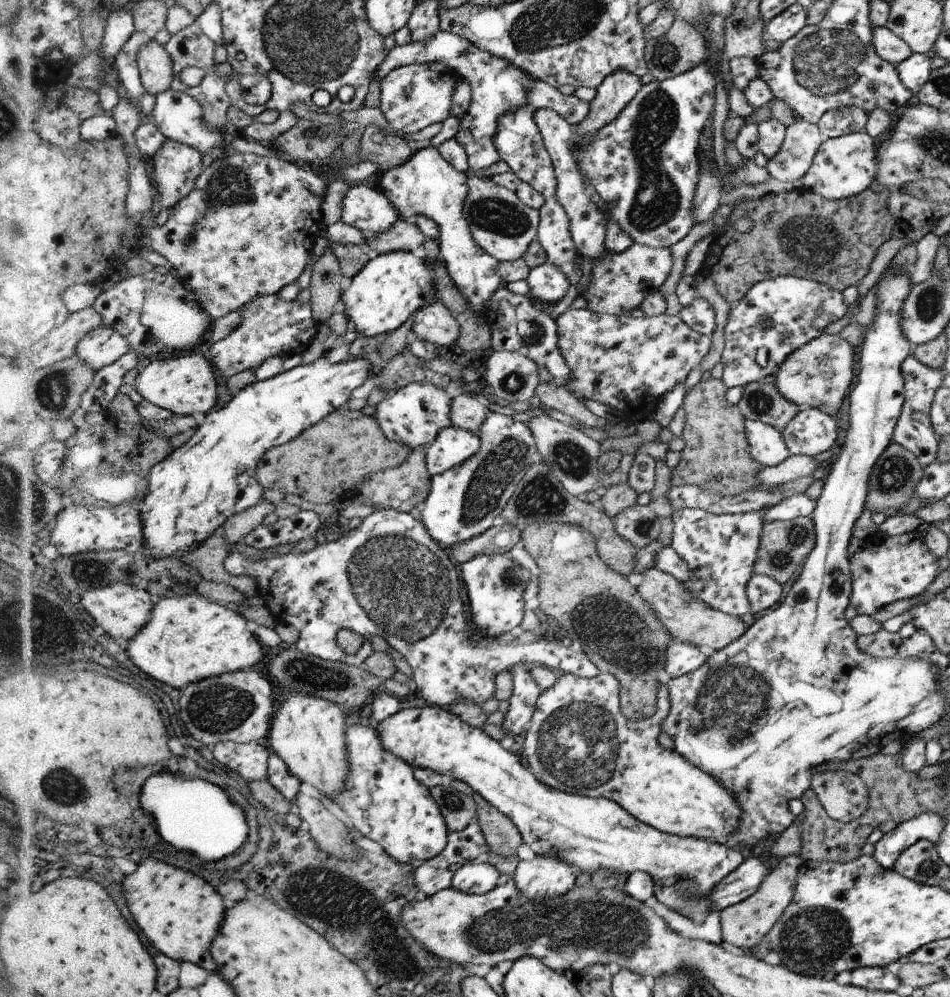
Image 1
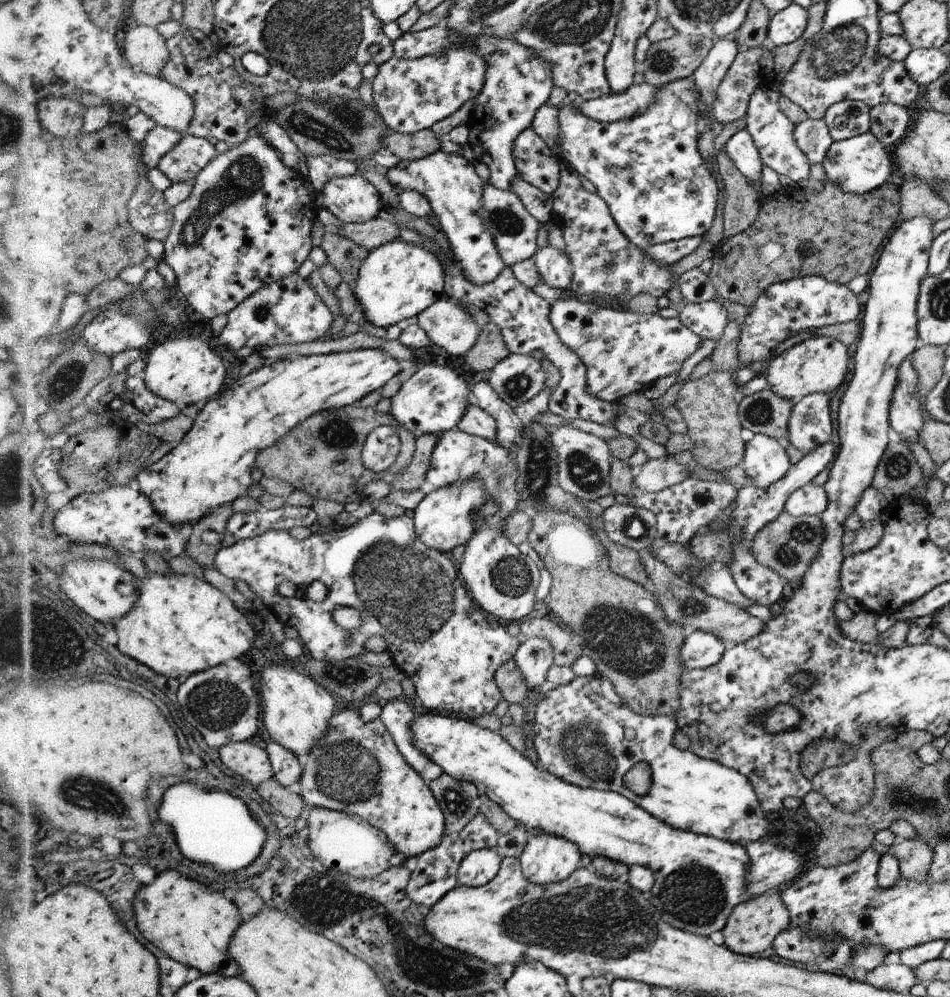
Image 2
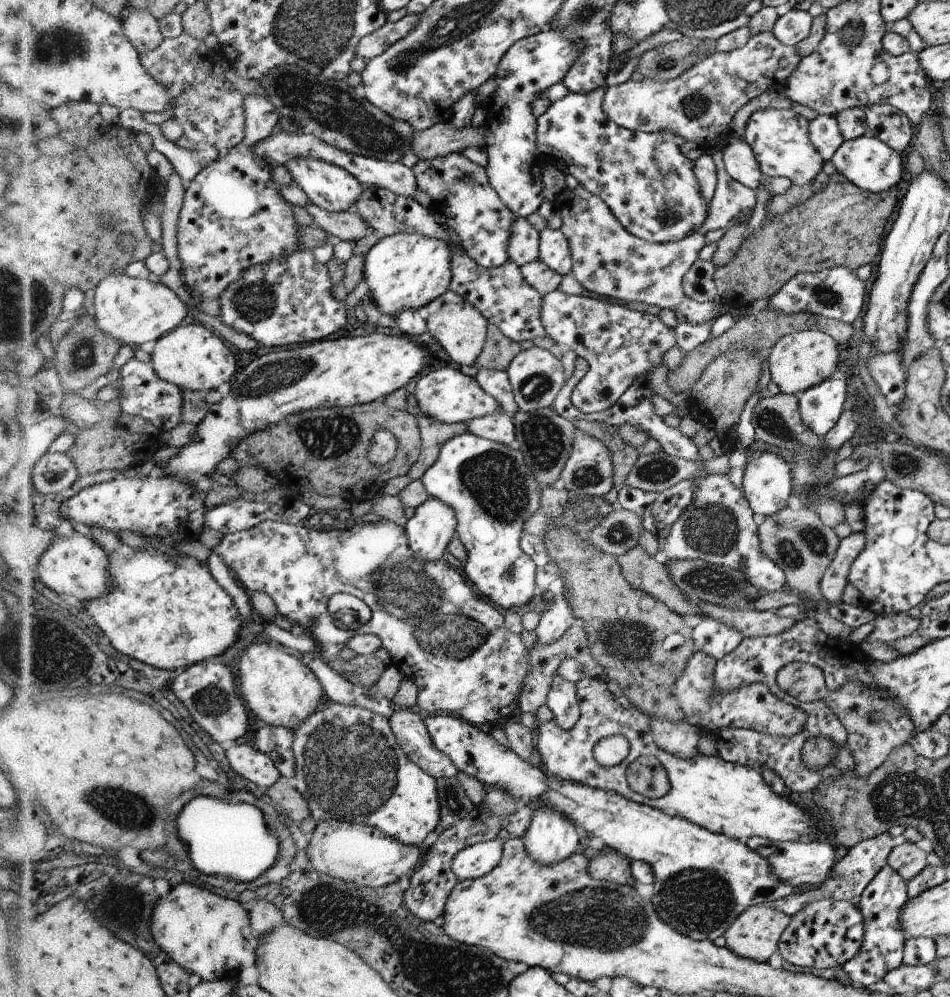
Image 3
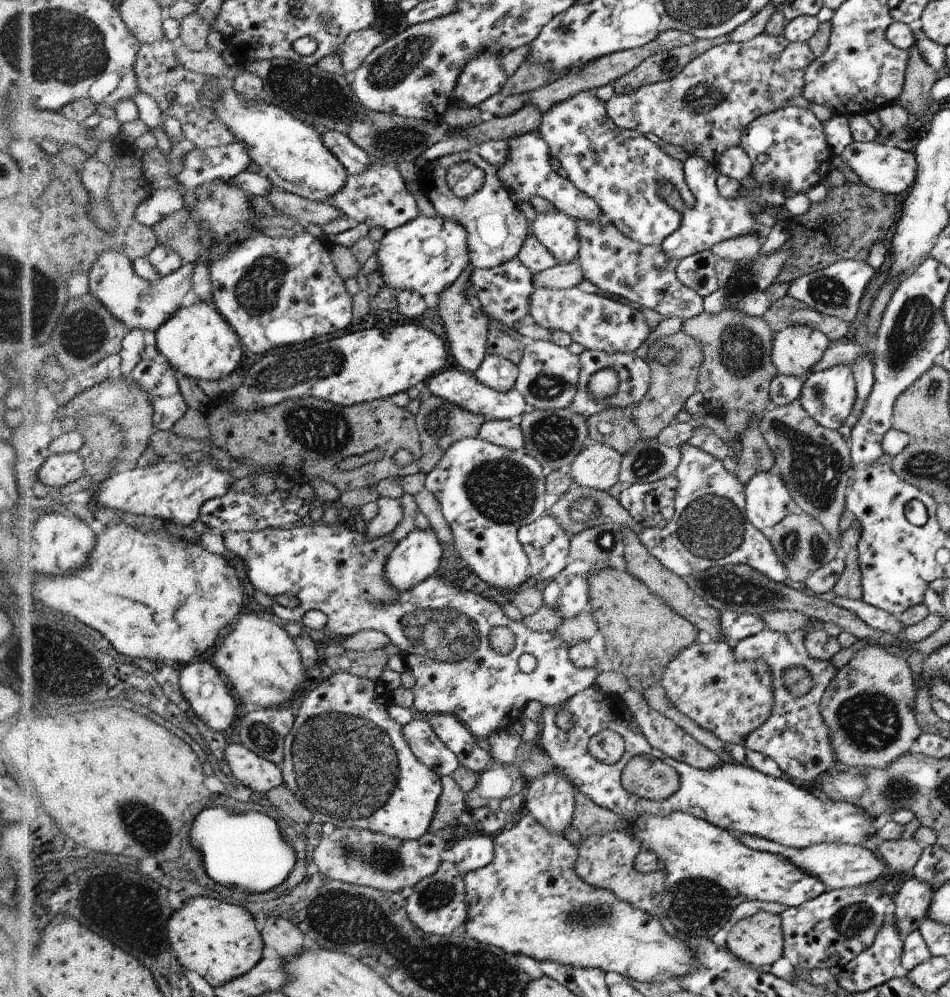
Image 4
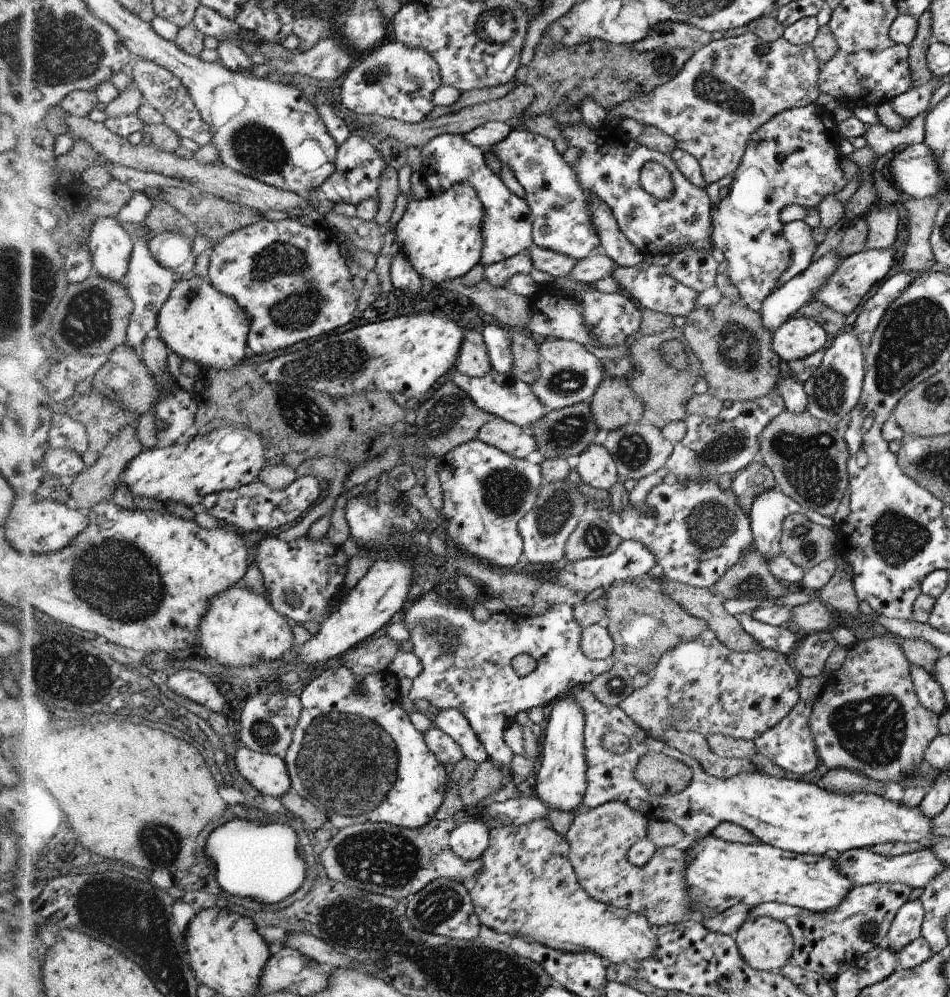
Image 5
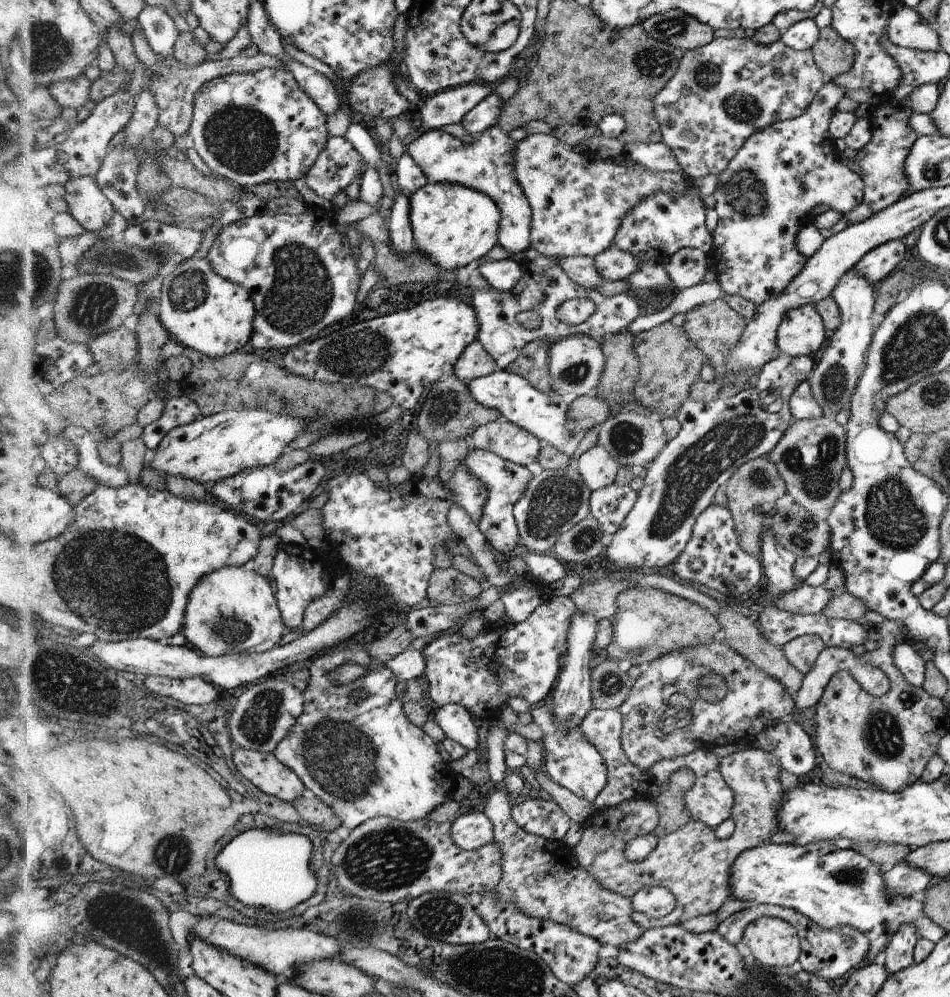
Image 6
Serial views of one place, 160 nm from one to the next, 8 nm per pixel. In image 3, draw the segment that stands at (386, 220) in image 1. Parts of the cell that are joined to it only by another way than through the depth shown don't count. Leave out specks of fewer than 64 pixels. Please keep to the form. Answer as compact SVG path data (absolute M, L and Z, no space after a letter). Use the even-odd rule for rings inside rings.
M306 157L294 158L284 164L288 172L288 177L295 182L308 196L309 200L319 208L324 208L329 212L353 211L353 205L365 192L361 182L348 173L344 168L337 165L328 164L320 158Z

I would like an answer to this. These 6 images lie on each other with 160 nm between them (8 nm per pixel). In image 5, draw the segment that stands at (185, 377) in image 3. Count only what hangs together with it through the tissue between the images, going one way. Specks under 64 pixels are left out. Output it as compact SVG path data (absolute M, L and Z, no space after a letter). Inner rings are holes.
M191 274L180 277L162 309L158 330L160 338L183 360L193 360L208 369L228 371L246 361L252 318L234 297L222 293L205 278Z

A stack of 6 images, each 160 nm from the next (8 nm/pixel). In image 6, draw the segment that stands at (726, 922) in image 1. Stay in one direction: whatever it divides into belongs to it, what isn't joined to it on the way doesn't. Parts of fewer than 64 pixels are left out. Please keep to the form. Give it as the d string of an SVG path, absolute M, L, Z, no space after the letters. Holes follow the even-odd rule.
M760 917L743 932L741 942L750 948L756 964L792 966L801 956L797 929L778 917Z

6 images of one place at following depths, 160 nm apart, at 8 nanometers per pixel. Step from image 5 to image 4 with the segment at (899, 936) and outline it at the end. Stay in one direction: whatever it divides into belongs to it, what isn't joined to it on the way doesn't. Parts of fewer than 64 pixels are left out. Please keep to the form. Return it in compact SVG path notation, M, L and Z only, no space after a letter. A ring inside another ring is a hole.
M911 875L905 879L904 885L895 891L896 907L892 920L903 937L921 926L933 900L934 891L927 882Z

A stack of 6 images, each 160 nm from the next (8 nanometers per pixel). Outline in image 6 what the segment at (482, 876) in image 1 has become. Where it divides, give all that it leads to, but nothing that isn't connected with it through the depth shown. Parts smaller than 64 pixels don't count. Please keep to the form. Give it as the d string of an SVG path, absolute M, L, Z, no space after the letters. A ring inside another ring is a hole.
M470 812L452 822L451 831L456 845L466 851L477 851L493 842L493 821L485 813Z

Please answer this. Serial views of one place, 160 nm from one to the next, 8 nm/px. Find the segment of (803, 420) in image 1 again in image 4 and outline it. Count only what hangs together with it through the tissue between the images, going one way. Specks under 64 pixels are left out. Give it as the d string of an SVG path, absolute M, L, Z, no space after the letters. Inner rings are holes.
M838 365L823 371L814 371L804 379L804 386L799 396L806 412L824 428L837 431L848 418L852 408L856 406L856 376L852 376L852 368Z

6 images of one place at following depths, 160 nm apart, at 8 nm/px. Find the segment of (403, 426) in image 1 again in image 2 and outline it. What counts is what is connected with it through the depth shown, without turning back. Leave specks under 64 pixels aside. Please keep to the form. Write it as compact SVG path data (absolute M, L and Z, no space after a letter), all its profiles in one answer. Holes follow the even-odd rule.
M436 364L426 365L402 384L398 394L391 399L392 410L389 414L392 414L394 420L398 420L398 424L404 426L408 432L440 436L446 431L455 430L469 411L470 403L473 402L473 390L470 389L460 371L439 367ZM394 426L376 427L373 436L368 436L368 442L362 451L365 468L372 473L386 471L398 458L402 443Z

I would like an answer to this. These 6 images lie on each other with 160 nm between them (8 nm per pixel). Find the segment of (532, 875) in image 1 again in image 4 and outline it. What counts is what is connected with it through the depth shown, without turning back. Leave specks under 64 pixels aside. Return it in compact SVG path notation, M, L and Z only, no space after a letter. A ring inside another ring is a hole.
M553 767L551 773L527 782L525 812L540 821L552 833L562 834L573 824L576 785Z

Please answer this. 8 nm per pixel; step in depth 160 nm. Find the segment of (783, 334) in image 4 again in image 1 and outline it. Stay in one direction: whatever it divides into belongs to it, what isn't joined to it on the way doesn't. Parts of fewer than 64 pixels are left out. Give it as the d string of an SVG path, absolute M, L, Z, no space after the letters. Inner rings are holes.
M822 333L818 339L810 340L805 347L798 348L781 365L781 371L773 377L775 388L792 401L799 409L816 408L837 416L844 404L846 392L854 380L854 350L848 341L839 335Z

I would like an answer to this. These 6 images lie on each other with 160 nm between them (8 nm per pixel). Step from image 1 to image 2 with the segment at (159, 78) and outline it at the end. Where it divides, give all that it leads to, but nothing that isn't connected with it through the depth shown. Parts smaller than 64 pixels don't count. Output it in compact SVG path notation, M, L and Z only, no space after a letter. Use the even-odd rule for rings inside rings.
M140 26L128 30L125 52L134 66L141 67L152 76L162 76L162 70L170 62L168 40L154 26Z

